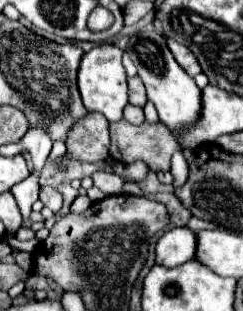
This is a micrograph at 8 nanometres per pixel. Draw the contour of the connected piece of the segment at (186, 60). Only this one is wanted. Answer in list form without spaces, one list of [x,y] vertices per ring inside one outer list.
[[[167,39],[167,45],[169,45],[169,49],[171,49],[171,53],[175,55],[175,59],[177,59],[177,63],[187,71],[187,75],[191,75],[191,77],[195,77],[197,73],[201,73],[201,67],[199,67],[199,63],[197,63],[197,59],[195,59],[195,55],[185,47],[185,45],[181,45],[181,43],[175,43],[173,39]]]

